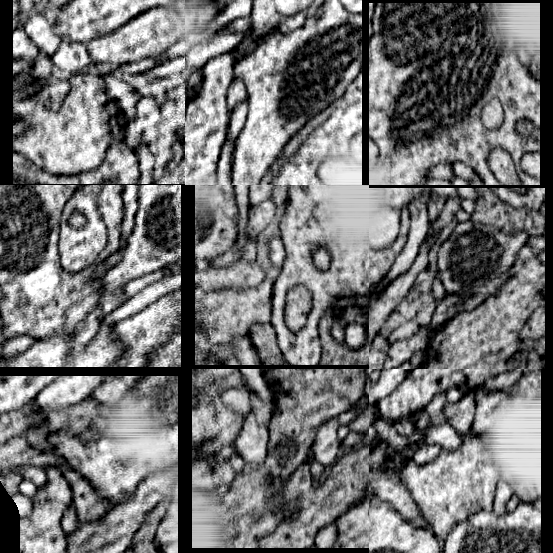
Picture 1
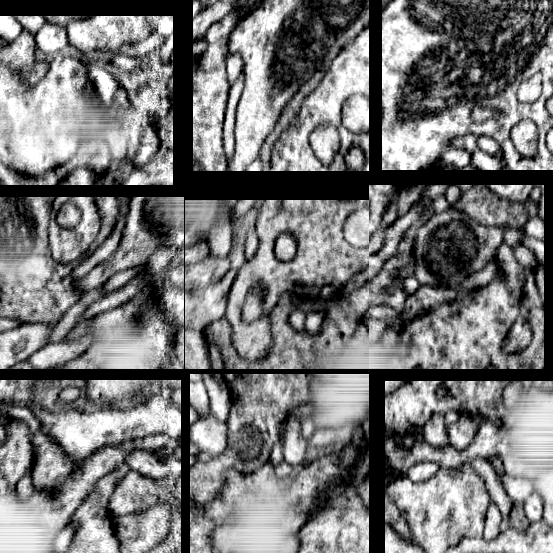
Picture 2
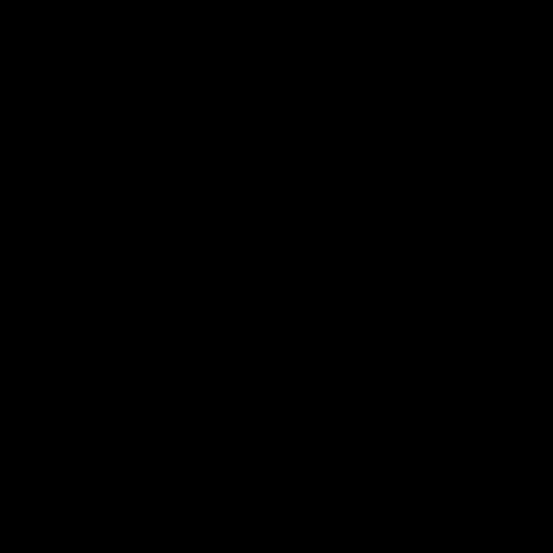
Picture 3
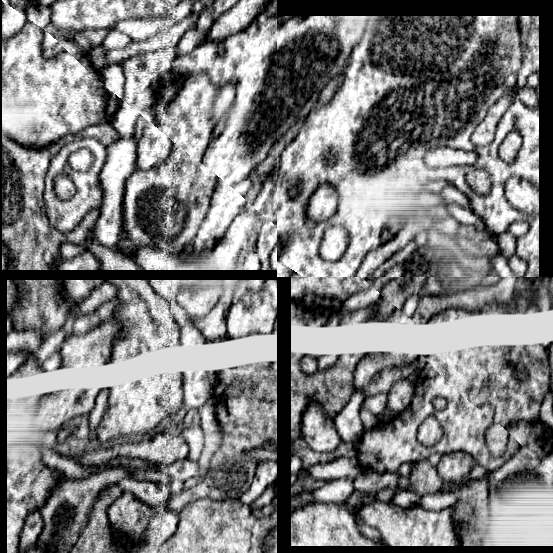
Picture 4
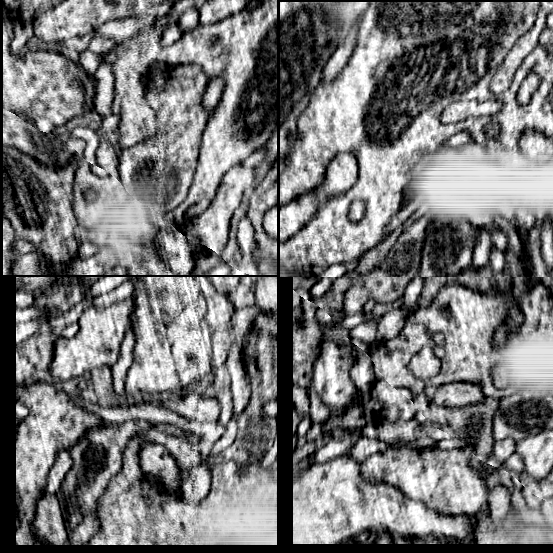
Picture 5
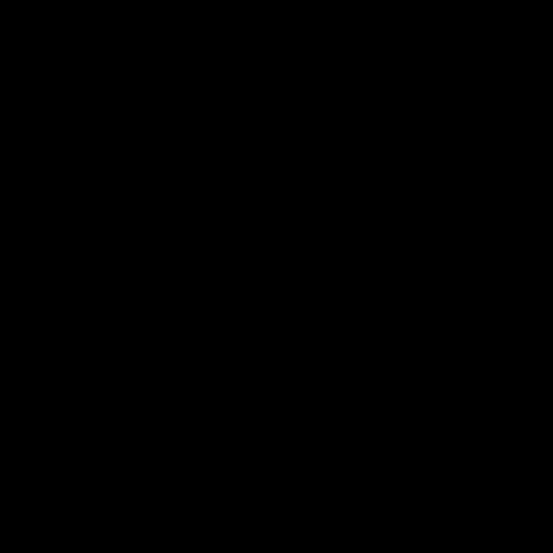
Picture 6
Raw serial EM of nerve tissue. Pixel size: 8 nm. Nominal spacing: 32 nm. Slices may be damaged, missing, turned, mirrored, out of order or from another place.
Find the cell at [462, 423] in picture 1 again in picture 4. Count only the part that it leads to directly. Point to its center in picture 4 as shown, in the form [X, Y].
[452, 467]

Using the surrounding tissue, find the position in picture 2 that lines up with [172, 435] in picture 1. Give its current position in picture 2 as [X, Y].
[135, 412]

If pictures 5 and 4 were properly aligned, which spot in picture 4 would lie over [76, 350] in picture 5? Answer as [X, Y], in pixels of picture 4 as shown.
[57, 402]

